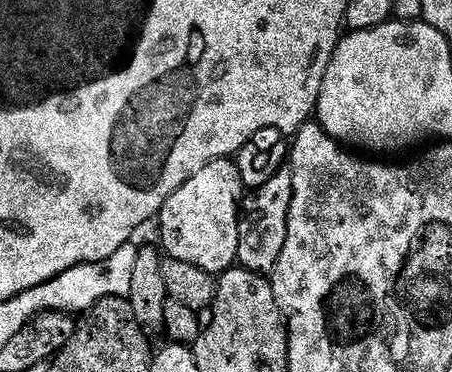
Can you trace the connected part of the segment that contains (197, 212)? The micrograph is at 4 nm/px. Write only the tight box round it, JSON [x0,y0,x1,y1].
[159,158,243,276]

